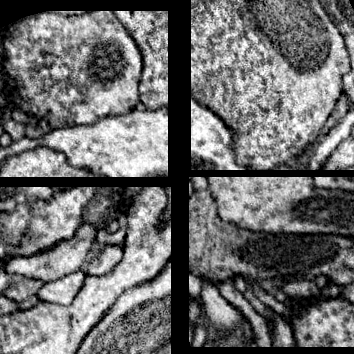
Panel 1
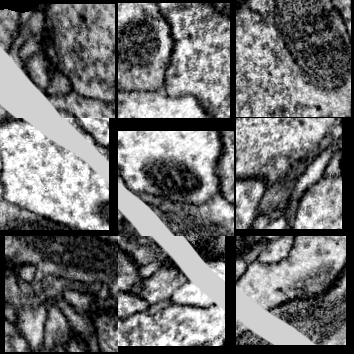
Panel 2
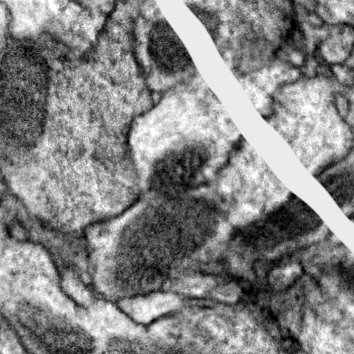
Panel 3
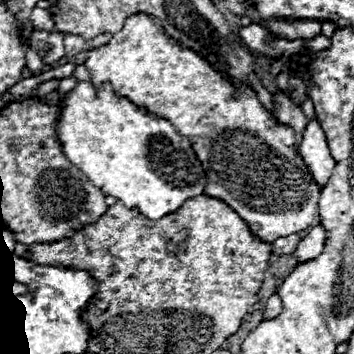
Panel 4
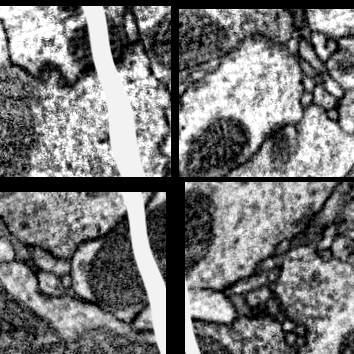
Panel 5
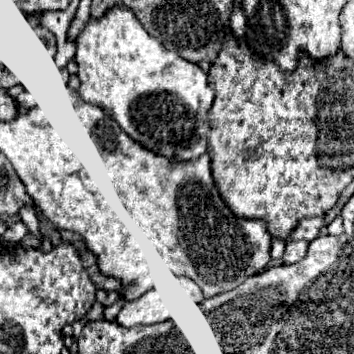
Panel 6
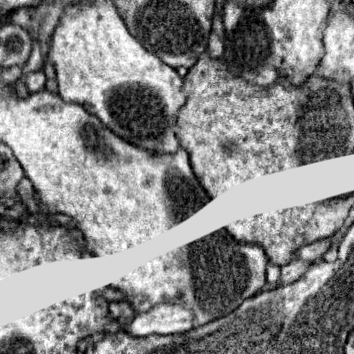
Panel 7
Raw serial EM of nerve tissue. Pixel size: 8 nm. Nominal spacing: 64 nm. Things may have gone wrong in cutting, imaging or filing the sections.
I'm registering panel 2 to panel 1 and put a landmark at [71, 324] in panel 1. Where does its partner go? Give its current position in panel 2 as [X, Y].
[207, 329]

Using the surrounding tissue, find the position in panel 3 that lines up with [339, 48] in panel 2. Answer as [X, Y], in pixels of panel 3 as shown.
[0, 108]

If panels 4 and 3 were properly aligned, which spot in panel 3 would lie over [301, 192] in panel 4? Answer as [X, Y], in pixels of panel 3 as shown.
[125, 284]

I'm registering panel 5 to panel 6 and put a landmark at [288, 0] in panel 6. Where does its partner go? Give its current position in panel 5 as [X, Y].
[64, 26]

